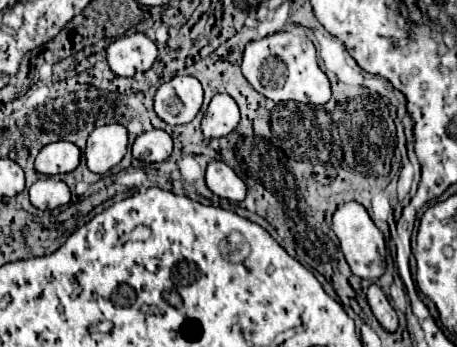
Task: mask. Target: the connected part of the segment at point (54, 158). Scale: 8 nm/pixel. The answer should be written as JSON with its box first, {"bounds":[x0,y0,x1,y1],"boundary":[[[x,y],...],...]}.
{"bounds":[34,142,80,176],"boundary":[[[54,142],[44,146],[34,162],[34,168],[38,174],[46,176],[58,176],[72,172],[80,162],[80,150],[78,146],[70,142]]]}

